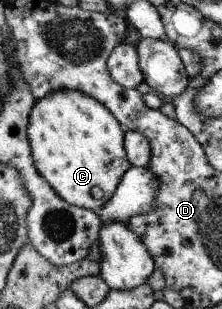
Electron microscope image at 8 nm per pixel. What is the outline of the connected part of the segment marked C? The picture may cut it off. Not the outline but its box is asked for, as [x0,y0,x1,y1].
[27,91,130,211]

